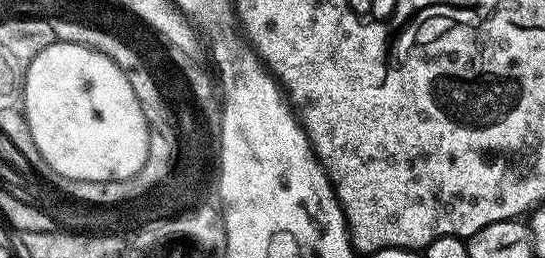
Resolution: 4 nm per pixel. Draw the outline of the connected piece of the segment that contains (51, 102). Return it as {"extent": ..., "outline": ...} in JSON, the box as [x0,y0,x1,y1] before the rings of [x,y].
{"extent":[23,41,148,182],"outline":[[[53,41],[33,57],[23,79],[23,108],[33,133],[33,145],[45,157],[47,166],[65,178],[81,181],[109,182],[133,177],[145,165],[143,155],[148,143],[143,136],[143,123],[137,117],[142,110],[127,75],[110,59],[90,46]]]}

